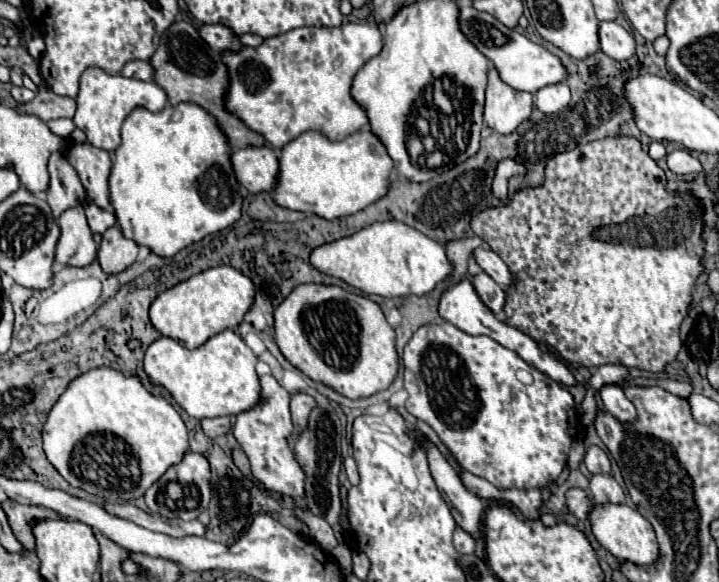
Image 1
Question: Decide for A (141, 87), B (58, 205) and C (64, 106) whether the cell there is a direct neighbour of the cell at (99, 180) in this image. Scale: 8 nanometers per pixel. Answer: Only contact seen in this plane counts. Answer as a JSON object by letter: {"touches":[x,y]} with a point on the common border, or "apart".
{"A":{"touches":[99,147]},"B":{"touches":[77,172]},"C":"apart"}

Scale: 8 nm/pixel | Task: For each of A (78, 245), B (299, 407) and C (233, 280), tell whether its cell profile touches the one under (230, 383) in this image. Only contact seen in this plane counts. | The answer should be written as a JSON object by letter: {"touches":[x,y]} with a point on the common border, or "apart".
{"A":"apart","B":"apart","C":{"touches":[201,343]}}

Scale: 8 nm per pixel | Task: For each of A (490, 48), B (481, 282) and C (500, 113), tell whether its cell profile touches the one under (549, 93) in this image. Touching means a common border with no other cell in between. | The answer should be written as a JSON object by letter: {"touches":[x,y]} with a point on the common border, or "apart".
{"A":{"touches":[549,85]},"B":"apart","C":{"touches":[533,102]}}

